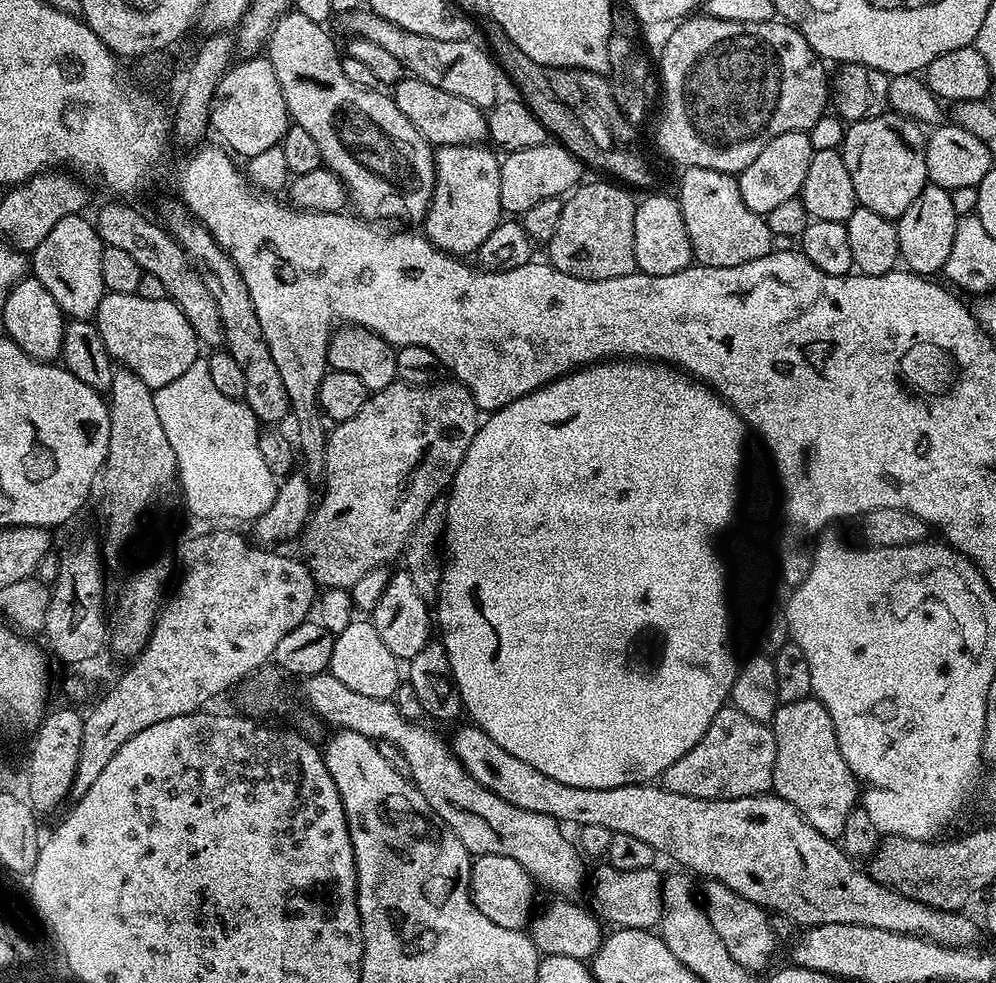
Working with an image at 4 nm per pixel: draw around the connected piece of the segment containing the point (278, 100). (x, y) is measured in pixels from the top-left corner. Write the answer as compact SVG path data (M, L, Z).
M260 54L241 61L241 64L233 63L218 82L211 107L210 128L224 139L223 147L229 153L247 158L277 147L290 126L290 117L272 63Z

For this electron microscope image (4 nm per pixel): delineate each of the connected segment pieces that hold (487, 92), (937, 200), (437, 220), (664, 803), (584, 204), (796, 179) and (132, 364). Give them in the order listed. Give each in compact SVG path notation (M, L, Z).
M367 6L345 12L339 20L341 30L348 32L349 37L378 42L378 46L383 46L387 52L394 54L394 58L398 58L398 62L402 62L408 76L417 76L422 82L430 82L430 86L438 86L438 90L446 90L446 94L458 94L458 98L466 98L466 102L474 102L474 106L485 110L491 108L501 95L498 65L487 47L480 45L479 48L475 39L446 42L442 38L426 38L426 34L414 34L410 30L402 30L402 26L394 26Z
M929 182L922 194L918 194L914 202L910 202L906 214L902 214L899 220L895 221L903 267L925 278L935 277L935 272L943 273L954 243L957 219L951 191Z
M445 144L435 149L434 194L422 221L422 232L449 256L468 258L471 252L479 253L482 242L502 222L502 178L495 154L491 147L479 144Z
M468 722L450 736L450 747L458 762L462 762L462 766L470 774L470 778L474 778L474 782L482 782L486 790L498 794L498 798L510 802L510 806L534 810L534 814L552 816L564 826L606 826L606 830L611 832L642 838L642 842L649 844L661 857L669 856L670 859L677 860L682 866L681 869L689 868L690 871L697 872L700 878L716 880L769 913L785 915L796 926L874 926L898 934L921 936L923 940L932 940L947 948L967 948L977 943L976 924L970 917L964 916L968 914L963 911L947 912L931 908L874 882L868 877L867 871L861 865L859 868L856 865L859 863L849 856L836 840L828 840L818 834L818 830L806 823L798 814L798 810L794 810L794 806L790 806L790 802L786 802L781 796L765 794L733 800L699 800L693 796L674 794L656 782L613 788L566 786L566 782L558 782L550 778L550 774L534 770L530 762L514 758L514 754L502 750L502 746L498 746L498 742L490 738L490 734Z
M596 180L593 184L581 183L564 200L558 230L554 230L554 238L546 245L547 259L553 268L583 280L622 278L637 271L634 258L637 201L632 200L627 187L604 180Z
M807 132L778 134L778 138L762 146L762 154L758 154L758 158L754 158L754 162L750 162L750 166L739 173L742 202L746 202L746 206L750 206L750 210L758 215L767 217L774 206L797 199L802 182L806 182L806 170L810 167L813 151Z
M105 291L98 306L94 323L106 342L106 350L121 368L128 368L146 386L153 390L174 382L174 378L186 374L201 355L202 345L194 334L194 326L182 314L182 310L170 299L154 302L136 293L112 293Z

